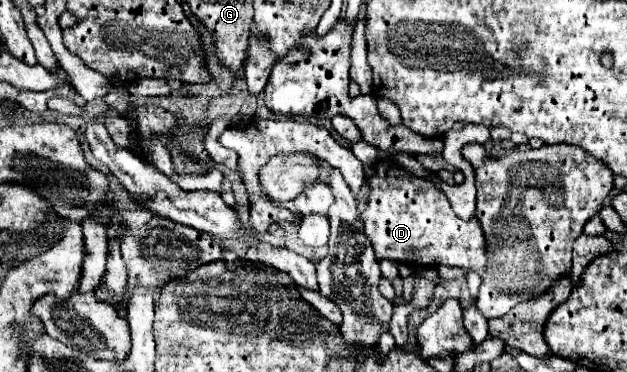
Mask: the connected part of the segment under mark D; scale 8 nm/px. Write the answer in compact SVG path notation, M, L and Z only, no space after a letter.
M378 160L370 178L370 204L362 212L364 232L372 240L376 258L416 266L458 266L466 272L486 274L486 238L476 216L462 220L454 214L448 196L432 182L412 178L394 160Z

